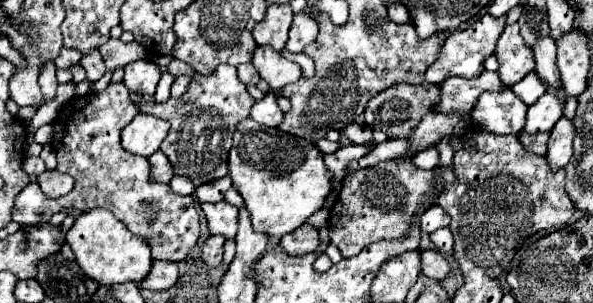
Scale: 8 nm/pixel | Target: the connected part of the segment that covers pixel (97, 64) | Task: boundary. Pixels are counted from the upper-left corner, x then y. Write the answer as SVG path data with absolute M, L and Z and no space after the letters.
M89 50L83 58L81 58L81 62L79 62L81 66L83 66L83 70L87 72L87 80L91 80L91 82L97 82L103 74L105 74L105 64L103 64L103 60L101 60L101 54L97 52L97 50Z

